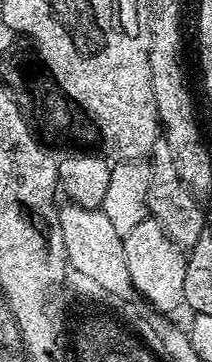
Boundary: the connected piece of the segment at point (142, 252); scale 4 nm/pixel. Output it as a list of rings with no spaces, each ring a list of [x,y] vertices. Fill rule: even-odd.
[[[153,219],[137,223],[137,227],[133,227],[133,231],[129,231],[123,237],[123,245],[125,264],[136,294],[140,298],[143,296],[153,308],[160,309],[163,313],[174,314],[181,303],[181,294],[184,293],[187,266],[184,250],[174,245],[165,235],[163,228]]]

